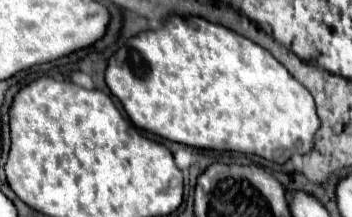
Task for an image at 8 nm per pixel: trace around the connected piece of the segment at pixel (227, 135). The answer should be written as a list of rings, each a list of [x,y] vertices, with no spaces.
[[[170,17],[170,19],[166,19],[166,23],[162,25],[160,31],[146,31],[146,33],[140,33],[140,35],[128,39],[126,45],[120,47],[118,53],[108,59],[106,85],[108,85],[110,93],[114,97],[118,97],[126,115],[130,117],[130,121],[134,125],[138,125],[138,129],[154,133],[154,135],[168,139],[168,141],[174,141],[174,143],[182,143],[182,145],[190,145],[190,147],[198,147],[198,149],[252,153],[252,155],[258,155],[266,161],[274,161],[278,165],[284,165],[294,153],[300,153],[300,155],[310,153],[314,147],[316,131],[320,129],[320,119],[316,115],[316,107],[314,107],[314,99],[312,99],[310,91],[304,85],[300,85],[280,61],[276,61],[270,53],[266,53],[266,49],[262,49],[254,41],[250,41],[250,39],[246,39],[246,37],[242,37],[242,35],[222,27],[222,25],[200,19],[200,17],[184,17],[184,19],[182,17]]]

